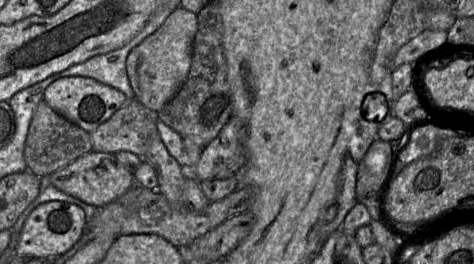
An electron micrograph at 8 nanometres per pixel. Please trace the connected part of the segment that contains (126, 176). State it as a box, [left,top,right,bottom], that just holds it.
[46,151,135,208]

